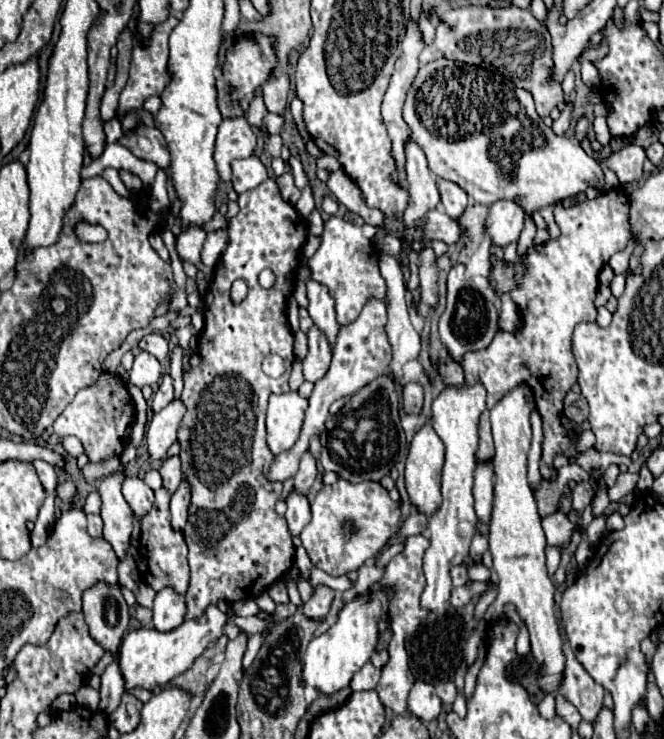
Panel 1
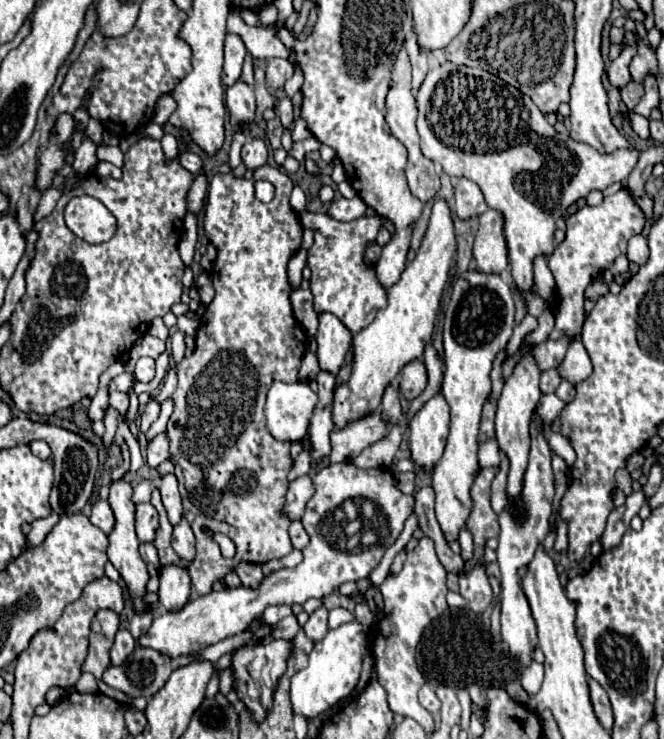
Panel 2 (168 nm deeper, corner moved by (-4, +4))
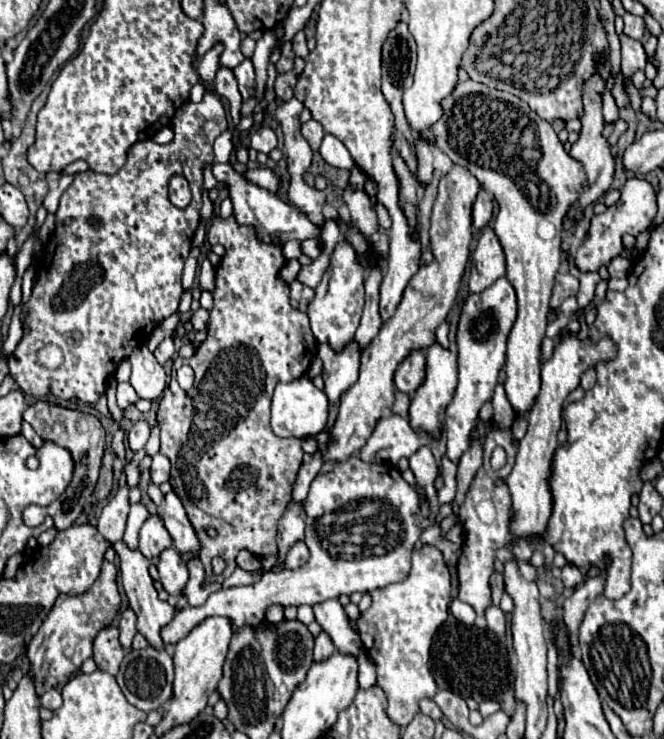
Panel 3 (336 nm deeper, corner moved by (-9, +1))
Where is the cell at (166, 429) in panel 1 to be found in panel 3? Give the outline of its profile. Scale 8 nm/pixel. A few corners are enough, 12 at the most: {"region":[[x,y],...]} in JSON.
{"region":[[153,456],[151,480],[163,484],[169,480],[169,458]]}

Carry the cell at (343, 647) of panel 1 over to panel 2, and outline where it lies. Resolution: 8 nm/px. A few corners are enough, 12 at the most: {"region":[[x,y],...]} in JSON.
{"region":[[358,621],[314,643],[292,677],[294,713],[314,717],[354,691],[370,647]]}

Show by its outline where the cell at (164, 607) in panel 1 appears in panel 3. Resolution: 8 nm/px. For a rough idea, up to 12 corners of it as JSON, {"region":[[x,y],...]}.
{"region":[[165,548],[157,562],[159,580],[179,596],[189,580],[175,548]]}

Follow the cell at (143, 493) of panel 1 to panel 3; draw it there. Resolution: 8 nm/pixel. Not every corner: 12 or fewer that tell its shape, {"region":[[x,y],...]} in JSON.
{"region":[[159,516],[139,530],[139,550],[147,560],[173,546]]}

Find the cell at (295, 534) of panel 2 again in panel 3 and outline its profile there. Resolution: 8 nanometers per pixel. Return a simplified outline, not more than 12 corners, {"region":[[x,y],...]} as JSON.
{"region":[[297,542],[285,558],[285,568],[299,568],[309,560],[305,542]]}

